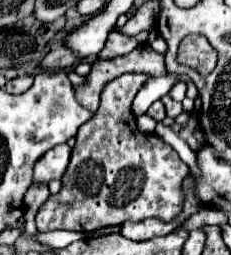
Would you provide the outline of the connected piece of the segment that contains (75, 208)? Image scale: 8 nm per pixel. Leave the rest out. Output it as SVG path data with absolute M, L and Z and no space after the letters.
M124 73L106 83L100 95L100 111L90 121L80 125L70 165L62 177L62 189L50 195L36 213L38 231L86 231L124 221L142 221L156 217L172 221L182 211L182 181L188 175L188 165L178 153L154 133L142 133L130 111L132 99L148 77Z

